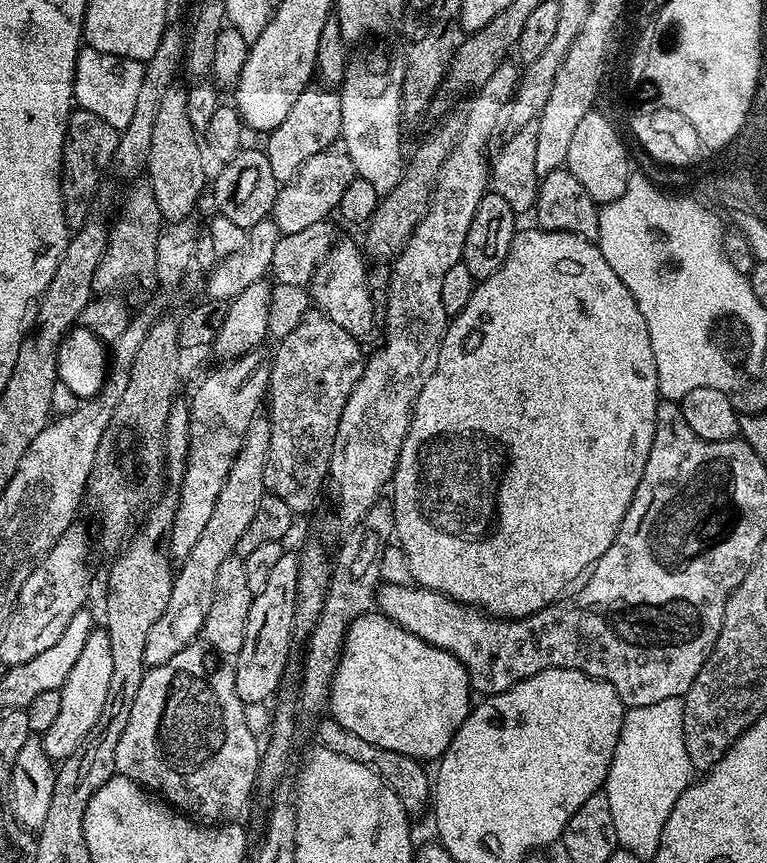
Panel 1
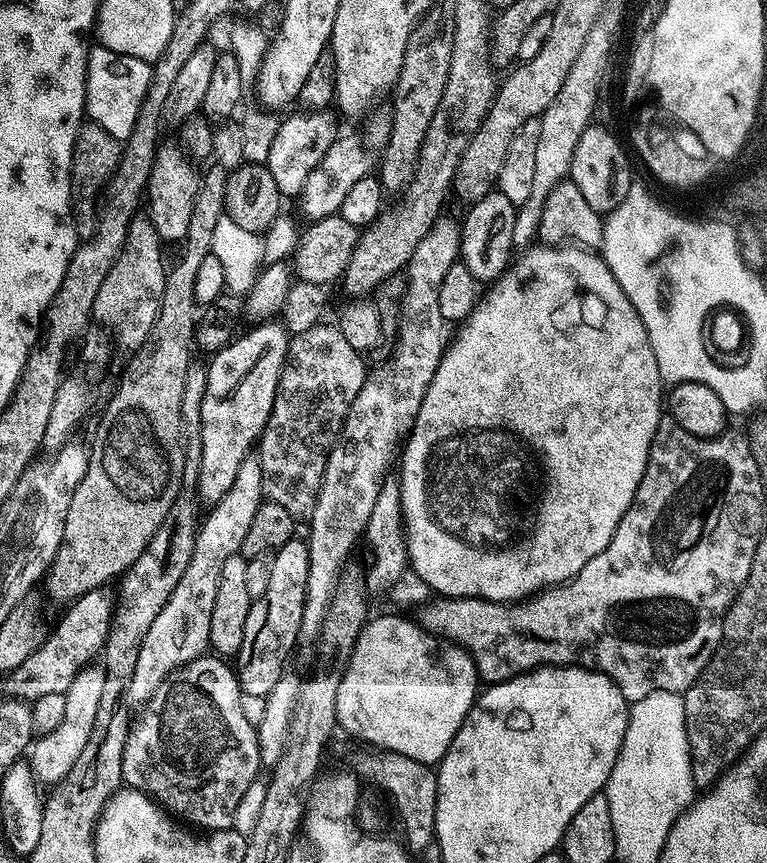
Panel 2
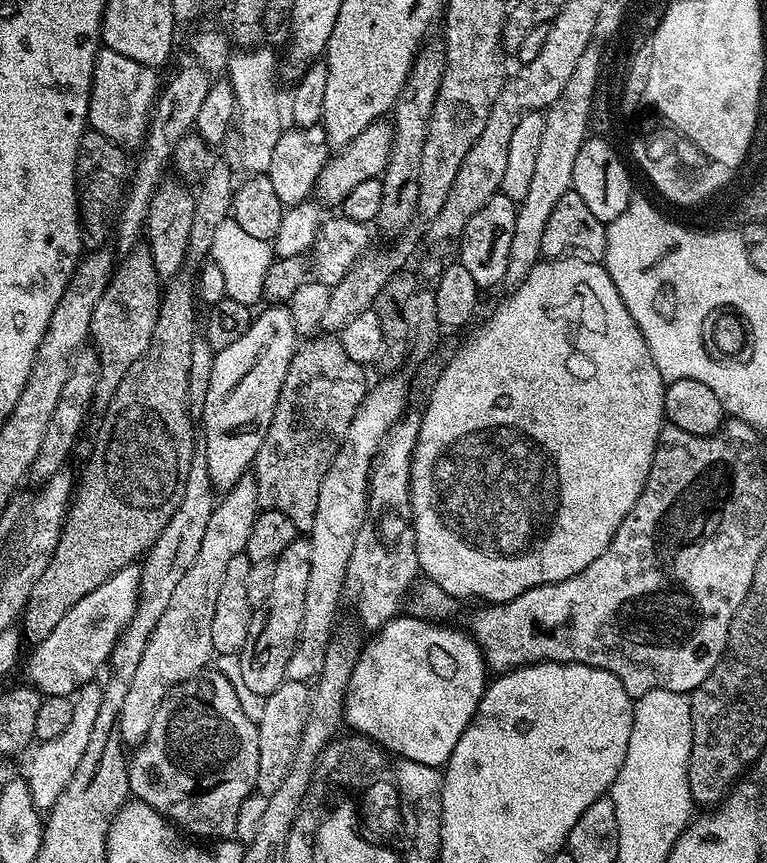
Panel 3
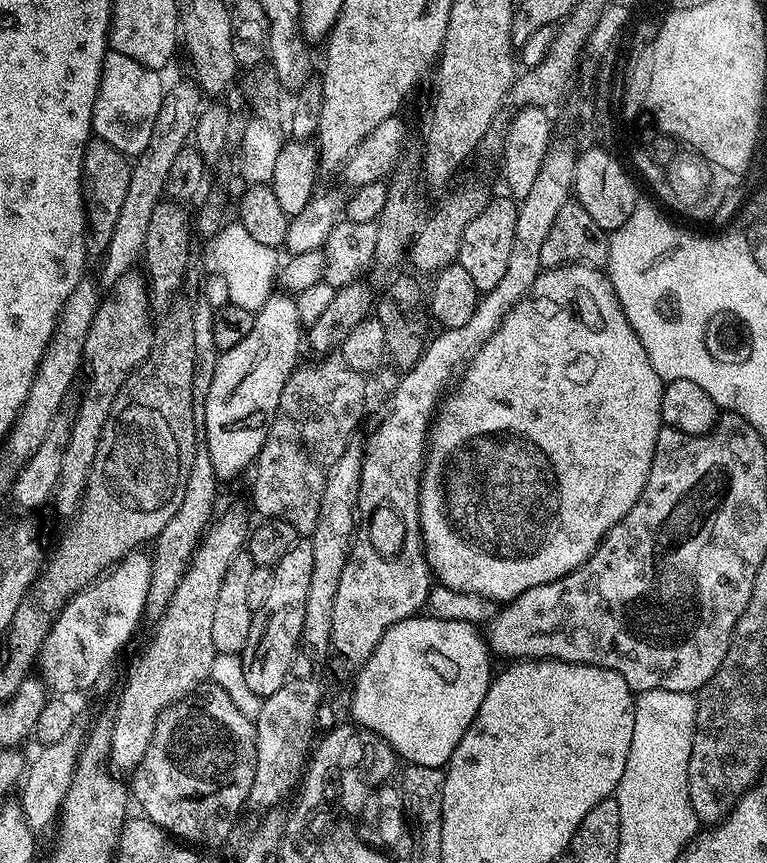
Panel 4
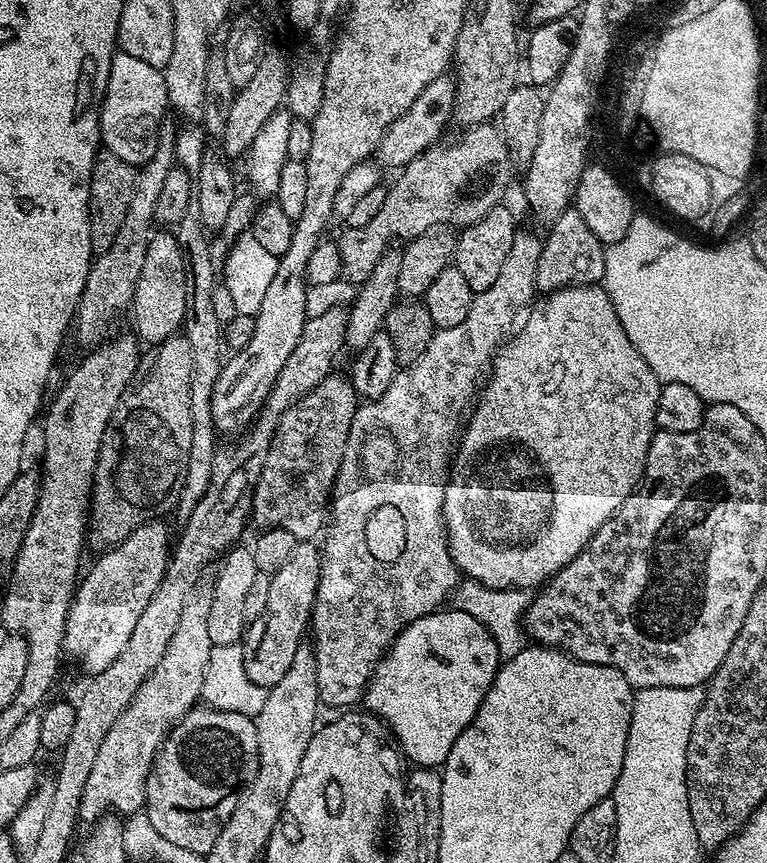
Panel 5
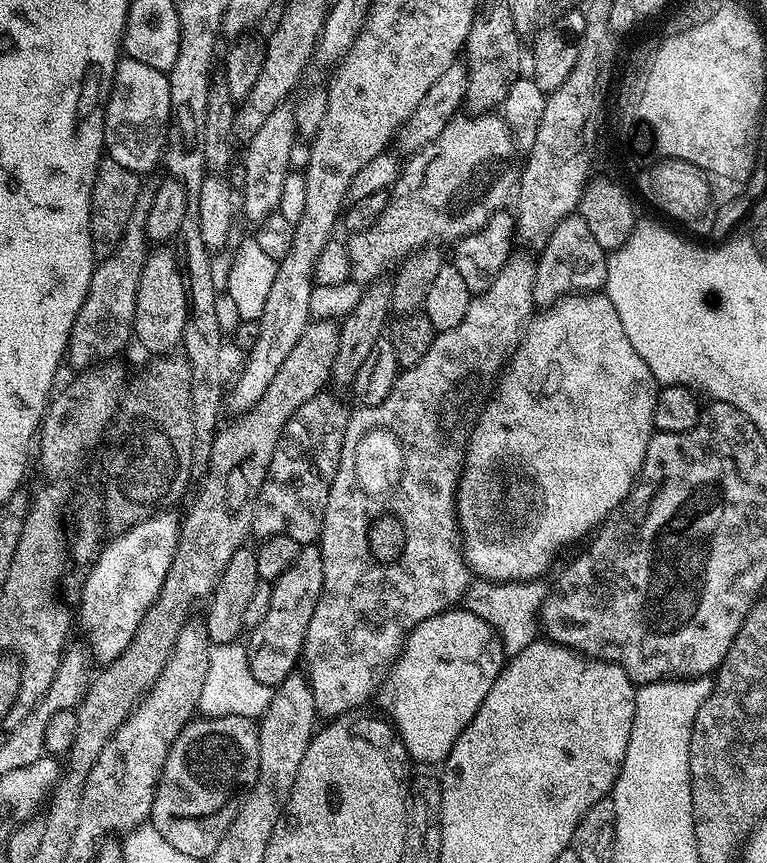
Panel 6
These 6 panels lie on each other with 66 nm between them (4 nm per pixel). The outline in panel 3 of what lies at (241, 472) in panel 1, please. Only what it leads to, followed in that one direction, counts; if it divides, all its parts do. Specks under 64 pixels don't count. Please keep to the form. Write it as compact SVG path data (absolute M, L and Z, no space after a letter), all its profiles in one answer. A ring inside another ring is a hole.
M245 474L229 492L219 497L218 503L210 514L210 522L206 522L206 534L202 534L202 546L198 546L198 558L190 562L190 570L182 574L182 582L174 589L170 598L170 606L166 606L166 614L158 618L158 626L154 626L154 634L150 634L150 642L146 642L146 654L142 654L142 662L138 662L138 670L134 678L130 678L130 690L126 693L126 700L122 702L118 736L125 740L129 746L143 742L146 730L150 728L150 718L154 710L168 696L176 685L192 676L199 676L209 667L208 659L213 659L212 639L210 626L214 622L214 606L218 603L218 589L222 587L222 578L226 574L226 565L236 556L241 555L246 546L246 538L250 538L250 526L254 526L254 518L261 512L260 499L256 477Z

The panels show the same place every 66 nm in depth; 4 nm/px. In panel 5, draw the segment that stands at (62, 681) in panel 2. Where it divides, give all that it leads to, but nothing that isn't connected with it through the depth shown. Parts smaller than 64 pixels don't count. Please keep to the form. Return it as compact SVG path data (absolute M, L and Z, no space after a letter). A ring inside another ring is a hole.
M164 522L143 524L138 530L130 533L122 543L109 547L105 552L108 552L105 556L97 558L96 565L88 572L88 577L84 581L83 579L79 581L66 618L63 655L67 659L69 656L70 659L77 660L88 674L106 670L106 666L110 666L110 662L114 662L114 658L122 654L126 642L130 642L134 625L138 623L142 610L146 610L146 602L154 598L154 590L158 590L164 572L168 569L170 559L168 528Z

